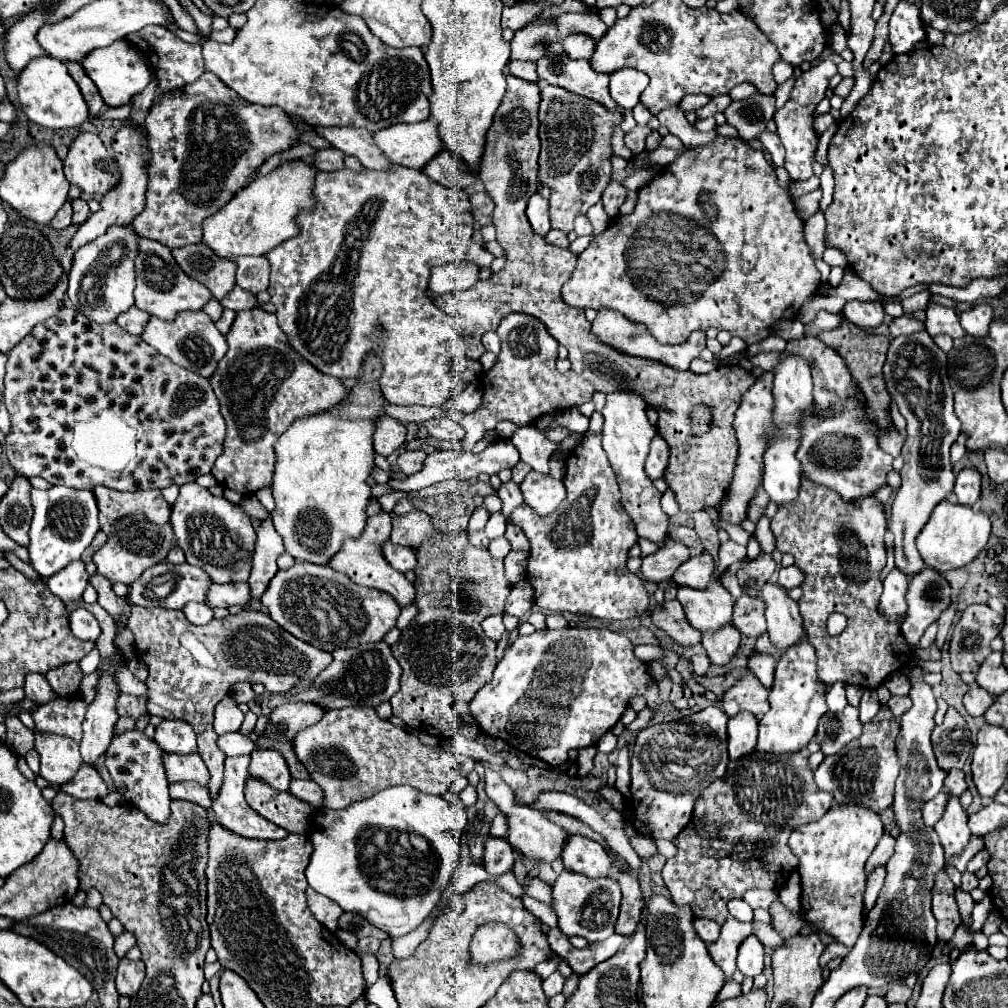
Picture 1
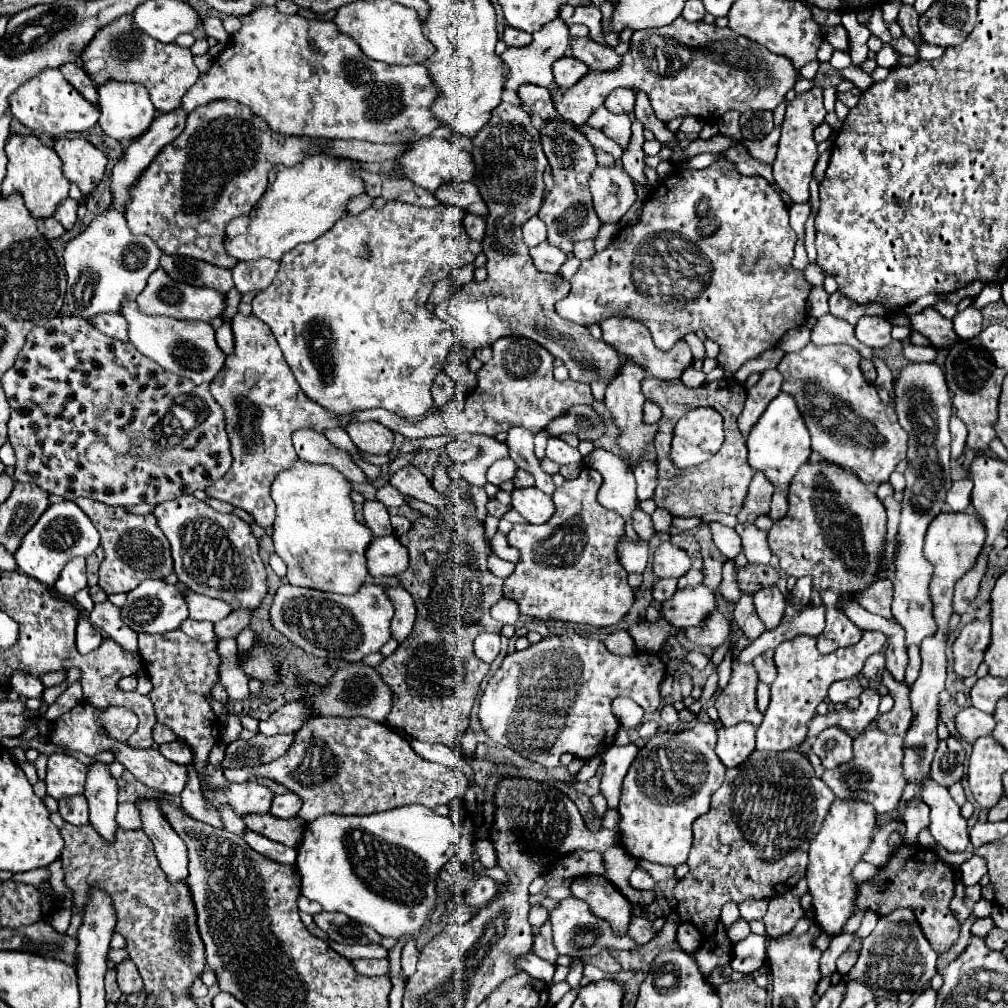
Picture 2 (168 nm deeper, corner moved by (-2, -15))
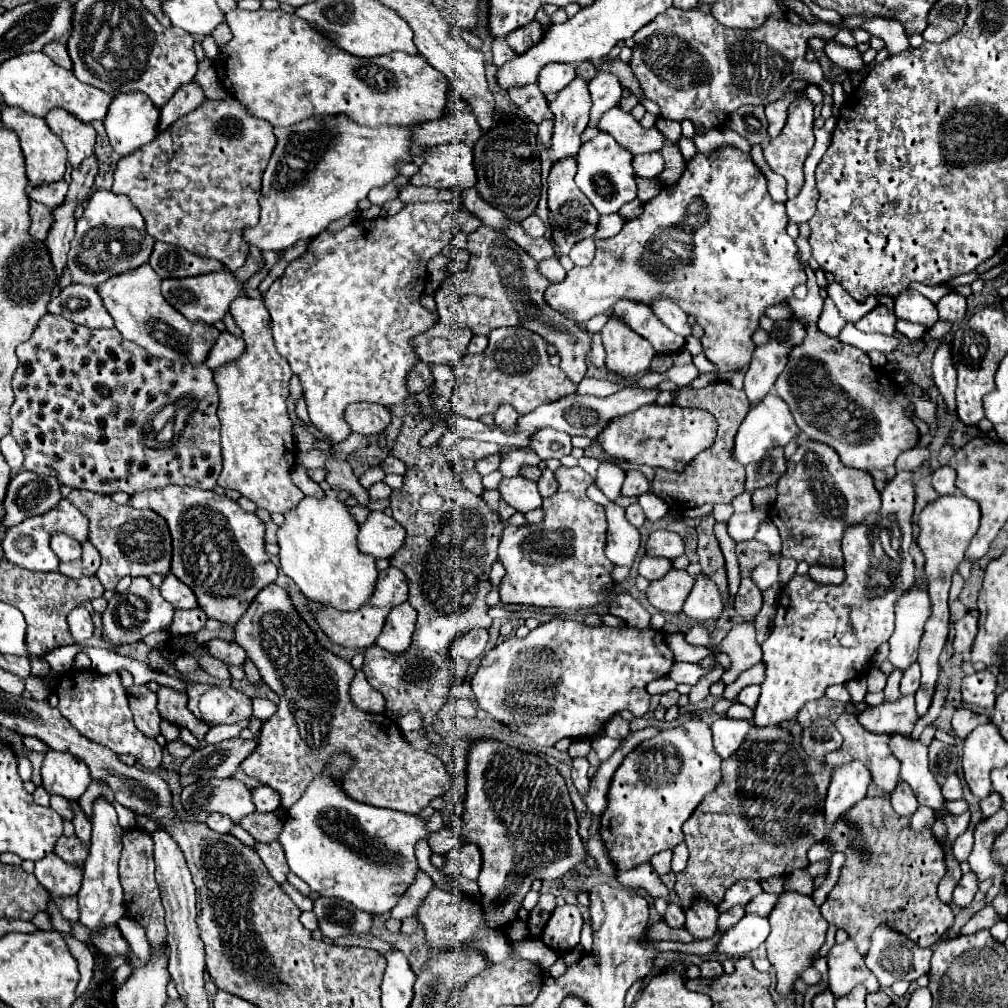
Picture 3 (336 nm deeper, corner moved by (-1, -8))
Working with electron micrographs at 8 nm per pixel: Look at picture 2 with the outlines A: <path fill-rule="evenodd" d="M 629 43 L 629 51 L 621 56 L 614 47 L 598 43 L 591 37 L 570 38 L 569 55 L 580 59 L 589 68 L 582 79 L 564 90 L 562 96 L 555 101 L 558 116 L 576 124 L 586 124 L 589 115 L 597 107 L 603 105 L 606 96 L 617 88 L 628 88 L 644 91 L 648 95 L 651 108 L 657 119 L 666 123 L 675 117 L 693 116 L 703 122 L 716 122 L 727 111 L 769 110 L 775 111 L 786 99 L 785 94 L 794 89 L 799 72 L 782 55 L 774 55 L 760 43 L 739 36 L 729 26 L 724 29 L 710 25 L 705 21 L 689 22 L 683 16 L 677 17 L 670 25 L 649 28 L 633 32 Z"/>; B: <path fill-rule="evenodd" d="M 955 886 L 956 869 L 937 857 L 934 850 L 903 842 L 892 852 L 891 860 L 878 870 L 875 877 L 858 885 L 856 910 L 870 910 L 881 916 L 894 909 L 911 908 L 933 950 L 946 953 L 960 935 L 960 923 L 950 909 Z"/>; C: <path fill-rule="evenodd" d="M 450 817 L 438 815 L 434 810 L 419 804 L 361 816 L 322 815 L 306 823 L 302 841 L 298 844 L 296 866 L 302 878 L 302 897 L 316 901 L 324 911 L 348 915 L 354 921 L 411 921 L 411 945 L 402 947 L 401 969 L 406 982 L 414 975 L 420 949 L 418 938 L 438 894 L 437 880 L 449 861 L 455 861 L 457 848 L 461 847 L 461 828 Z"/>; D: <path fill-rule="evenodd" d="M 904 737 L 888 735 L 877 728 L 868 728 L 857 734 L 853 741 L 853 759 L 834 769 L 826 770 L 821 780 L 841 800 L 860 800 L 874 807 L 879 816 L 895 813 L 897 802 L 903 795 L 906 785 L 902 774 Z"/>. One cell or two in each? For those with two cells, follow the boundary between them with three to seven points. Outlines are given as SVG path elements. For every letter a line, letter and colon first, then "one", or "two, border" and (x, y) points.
A: two, border (622, 56), (620, 63), (614, 69), (590, 71)
B: one
C: one
D: one

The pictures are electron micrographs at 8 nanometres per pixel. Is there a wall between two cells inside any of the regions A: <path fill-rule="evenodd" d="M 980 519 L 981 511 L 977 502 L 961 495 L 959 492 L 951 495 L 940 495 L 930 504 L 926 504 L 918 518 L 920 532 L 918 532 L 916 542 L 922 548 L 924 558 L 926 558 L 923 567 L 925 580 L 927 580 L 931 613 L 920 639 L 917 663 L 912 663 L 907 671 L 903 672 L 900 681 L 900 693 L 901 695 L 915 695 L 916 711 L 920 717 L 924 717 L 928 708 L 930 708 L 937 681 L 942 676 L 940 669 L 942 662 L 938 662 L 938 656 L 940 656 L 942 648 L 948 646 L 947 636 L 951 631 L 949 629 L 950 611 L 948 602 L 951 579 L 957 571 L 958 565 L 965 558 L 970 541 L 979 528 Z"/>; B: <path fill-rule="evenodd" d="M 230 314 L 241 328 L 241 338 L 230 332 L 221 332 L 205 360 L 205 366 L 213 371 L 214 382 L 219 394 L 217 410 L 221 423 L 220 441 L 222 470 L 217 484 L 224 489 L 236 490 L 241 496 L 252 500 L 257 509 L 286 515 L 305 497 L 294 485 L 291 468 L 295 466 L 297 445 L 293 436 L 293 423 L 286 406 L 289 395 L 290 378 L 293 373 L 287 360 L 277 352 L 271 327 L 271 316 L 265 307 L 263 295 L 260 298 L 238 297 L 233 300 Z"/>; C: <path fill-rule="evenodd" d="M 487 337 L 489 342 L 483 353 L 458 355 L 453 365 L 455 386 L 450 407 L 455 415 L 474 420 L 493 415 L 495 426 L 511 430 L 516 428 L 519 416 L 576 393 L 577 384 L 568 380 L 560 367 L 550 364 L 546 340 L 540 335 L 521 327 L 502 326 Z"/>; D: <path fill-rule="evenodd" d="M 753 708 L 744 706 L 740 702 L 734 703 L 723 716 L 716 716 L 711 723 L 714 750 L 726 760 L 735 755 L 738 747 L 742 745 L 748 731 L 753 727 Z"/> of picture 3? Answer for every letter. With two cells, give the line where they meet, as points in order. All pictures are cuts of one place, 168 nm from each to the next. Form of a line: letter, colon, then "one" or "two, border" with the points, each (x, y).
A: two, border (917, 662), (920, 669), (920, 681), (919, 686), (914, 692), (915, 694)
B: two, border (241, 336), (244, 342), (243, 353), (234, 361), (220, 365), (213, 371)
C: two, border (493, 414), (493, 411), (501, 402), (509, 403), (521, 414)
D: two, border (725, 715), (746, 719), (751, 722)

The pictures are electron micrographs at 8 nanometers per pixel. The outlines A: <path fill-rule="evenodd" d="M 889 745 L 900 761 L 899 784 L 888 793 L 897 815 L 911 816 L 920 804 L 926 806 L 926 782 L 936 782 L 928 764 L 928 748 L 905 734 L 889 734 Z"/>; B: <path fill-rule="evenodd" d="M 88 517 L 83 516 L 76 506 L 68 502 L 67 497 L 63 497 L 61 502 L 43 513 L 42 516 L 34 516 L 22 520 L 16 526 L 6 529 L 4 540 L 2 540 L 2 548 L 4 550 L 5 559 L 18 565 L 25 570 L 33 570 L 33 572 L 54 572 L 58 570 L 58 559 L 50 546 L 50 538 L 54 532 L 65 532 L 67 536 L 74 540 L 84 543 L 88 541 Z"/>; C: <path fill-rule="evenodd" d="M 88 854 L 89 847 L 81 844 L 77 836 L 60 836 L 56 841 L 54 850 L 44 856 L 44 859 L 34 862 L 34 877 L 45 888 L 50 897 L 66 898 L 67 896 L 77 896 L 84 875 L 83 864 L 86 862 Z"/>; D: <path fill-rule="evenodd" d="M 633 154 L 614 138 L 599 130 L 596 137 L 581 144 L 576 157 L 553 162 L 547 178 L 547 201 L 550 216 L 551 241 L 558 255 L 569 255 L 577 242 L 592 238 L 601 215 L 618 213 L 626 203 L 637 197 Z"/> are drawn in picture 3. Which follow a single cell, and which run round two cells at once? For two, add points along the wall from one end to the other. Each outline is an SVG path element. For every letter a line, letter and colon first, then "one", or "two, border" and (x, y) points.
A: two, border (899, 779), (901, 778), (908, 784), (918, 801)
B: one
C: two, border (52, 851), (61, 859), (82, 865)
D: two, border (576, 157), (574, 183), (600, 215)

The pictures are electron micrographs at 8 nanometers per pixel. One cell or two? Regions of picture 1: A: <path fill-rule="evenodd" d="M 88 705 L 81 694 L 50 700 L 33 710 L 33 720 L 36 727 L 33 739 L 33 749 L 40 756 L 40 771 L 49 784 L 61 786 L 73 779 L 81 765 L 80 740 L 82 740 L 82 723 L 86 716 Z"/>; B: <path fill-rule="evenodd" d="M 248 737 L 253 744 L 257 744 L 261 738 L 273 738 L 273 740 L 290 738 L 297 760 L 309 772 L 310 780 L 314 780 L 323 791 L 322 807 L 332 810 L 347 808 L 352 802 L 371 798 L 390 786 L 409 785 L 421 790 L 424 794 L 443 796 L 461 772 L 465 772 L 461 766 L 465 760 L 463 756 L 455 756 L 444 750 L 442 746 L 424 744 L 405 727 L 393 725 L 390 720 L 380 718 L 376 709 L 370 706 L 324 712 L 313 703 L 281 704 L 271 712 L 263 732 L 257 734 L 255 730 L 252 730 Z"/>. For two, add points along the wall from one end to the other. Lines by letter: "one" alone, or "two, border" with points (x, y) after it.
A: two, border (36, 731), (57, 733), (79, 743)
B: two, border (325, 712), (315, 723), (303, 727), (292, 739)

